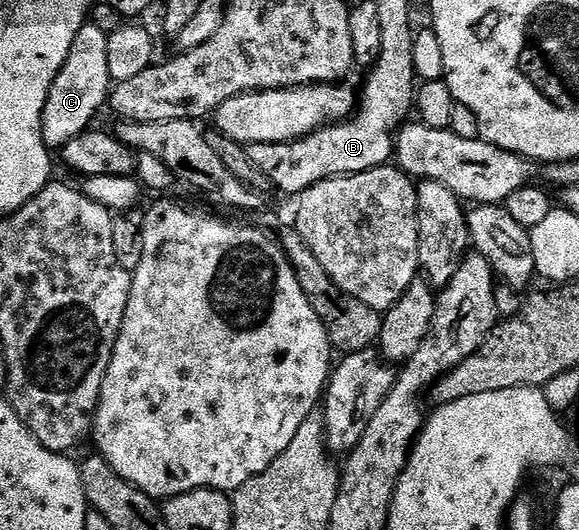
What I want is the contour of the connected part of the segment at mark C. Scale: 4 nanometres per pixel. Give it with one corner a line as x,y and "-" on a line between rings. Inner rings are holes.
90,23
77,31
77,39
73,39
73,47
57,79
53,79
53,87
49,87
49,99
45,99
41,135
48,150
62,150
69,139
77,139
77,135
88,132
92,128
91,120
108,104
113,82
109,75
107,35
101,27

